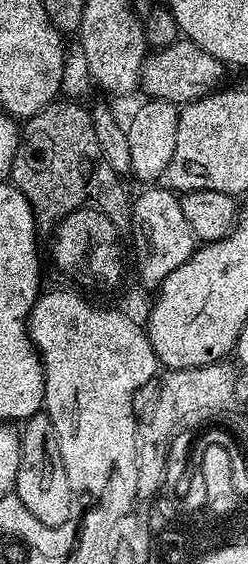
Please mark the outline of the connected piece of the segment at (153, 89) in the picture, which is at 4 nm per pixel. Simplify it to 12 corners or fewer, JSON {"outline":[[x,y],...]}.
{"outline":[[179,39],[145,56],[139,88],[183,107],[225,84],[224,62]]}

